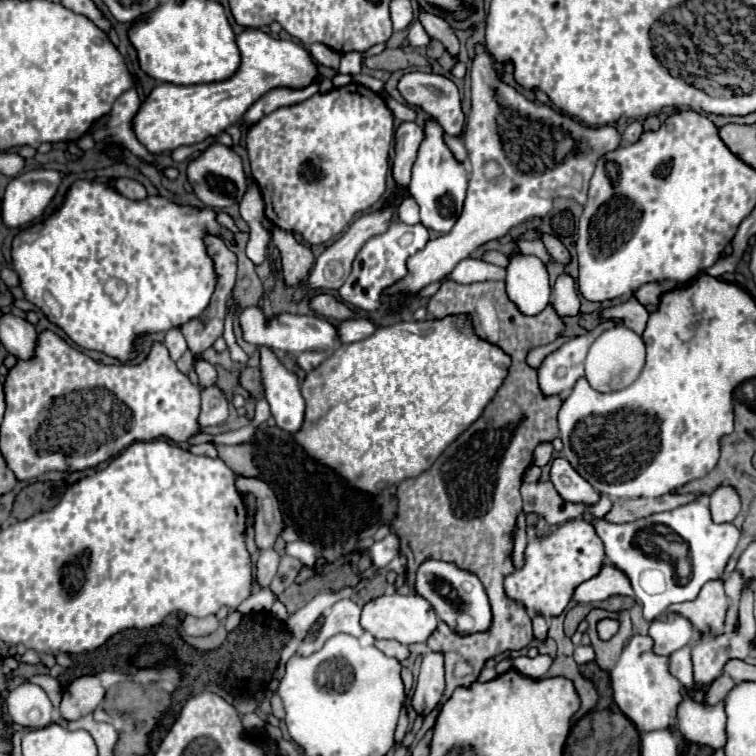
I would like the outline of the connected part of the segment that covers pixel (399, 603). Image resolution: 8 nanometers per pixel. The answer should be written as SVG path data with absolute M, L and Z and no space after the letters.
M384 594L372 602L368 602L362 608L362 628L370 632L378 640L398 640L402 644L416 644L416 642L426 642L430 634L436 630L438 620L436 614L430 606L428 600L424 600L420 594Z

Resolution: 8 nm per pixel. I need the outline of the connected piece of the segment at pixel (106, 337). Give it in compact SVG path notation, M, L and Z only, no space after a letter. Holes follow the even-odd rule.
M76 180L72 184L72 188L68 190L68 196L66 196L66 200L64 200L64 204L62 204L62 208L58 212L54 212L52 216L48 216L46 220L38 222L34 226L22 230L14 238L14 242L12 242L12 264L14 264L14 272L20 278L20 286L24 290L26 300L30 300L38 308L42 308L44 314L58 328L62 328L78 346L82 346L86 350L104 352L104 354L108 354L112 358L118 358L120 362L130 362L130 360L134 360L138 356L138 348L136 348L138 338L148 336L148 334L156 334L156 332L168 332L172 328L180 328L188 320L198 318L208 308L212 292L214 292L214 288L218 284L218 274L214 270L214 262L208 256L208 250L206 250L206 244L204 244L204 236L208 236L208 234L222 238L230 246L236 244L234 234L218 224L216 212L210 210L210 208L194 208L194 206L186 206L186 204L176 204L176 202L172 202L168 198L162 198L162 196L146 196L144 200L130 200L130 198L118 194L110 184L102 184L102 182L94 182L94 180ZM46 292L50 292L56 298L56 302L62 306L60 316L50 316L50 310L44 304L44 294Z

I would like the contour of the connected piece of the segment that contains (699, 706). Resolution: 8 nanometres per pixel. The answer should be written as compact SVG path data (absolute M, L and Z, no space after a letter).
M696 684L692 690L682 686L682 702L678 704L676 718L678 718L678 730L680 734L694 744L700 746L714 746L722 748L726 746L726 712L724 712L724 700L718 704L706 704L706 700L698 700L696 694L706 696L708 686Z

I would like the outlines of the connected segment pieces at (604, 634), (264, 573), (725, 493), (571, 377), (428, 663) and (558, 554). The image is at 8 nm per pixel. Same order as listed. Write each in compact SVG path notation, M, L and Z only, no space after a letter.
M608 618L608 620L598 622L598 634L600 634L602 640L612 638L616 632L618 632L618 622L616 622L616 620L610 620L610 618Z
M274 548L260 552L260 558L256 562L256 578L262 586L270 586L274 574L278 570L278 562L280 562L280 554Z
M720 486L710 494L710 512L716 524L732 522L740 512L740 496L730 486Z
M608 322L596 326L594 330L586 332L580 338L564 342L542 362L542 366L538 368L538 380L546 396L554 396L554 394L566 396L574 388L574 384L584 376L584 360L590 344L606 328Z
M428 652L422 658L420 674L412 694L412 708L416 710L416 714L428 716L440 702L442 692L444 692L442 656L438 656L438 652Z
M568 520L556 530L556 538L552 536L552 532L548 532L546 536L536 536L528 540L522 568L514 568L514 572L504 578L504 590L508 598L522 604L530 616L560 616L572 600L574 590L582 582L600 574L602 566L606 564L604 544L598 538L590 520Z

